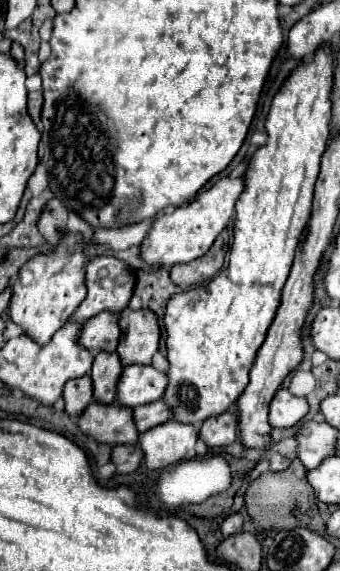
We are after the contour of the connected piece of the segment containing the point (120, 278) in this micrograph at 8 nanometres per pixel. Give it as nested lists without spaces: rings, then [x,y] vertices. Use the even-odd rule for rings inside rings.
[[[99,256],[87,264],[87,298],[69,318],[85,322],[103,310],[127,308],[135,288],[135,272],[113,256]]]

